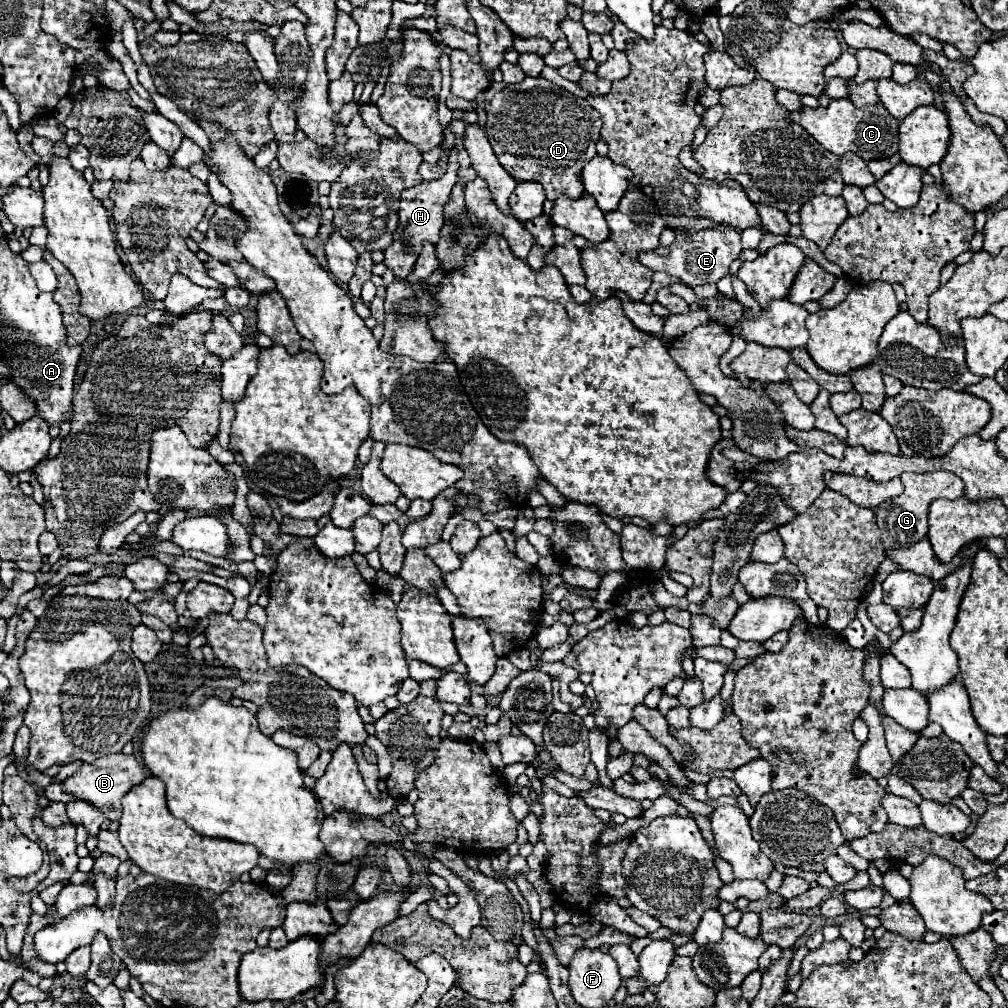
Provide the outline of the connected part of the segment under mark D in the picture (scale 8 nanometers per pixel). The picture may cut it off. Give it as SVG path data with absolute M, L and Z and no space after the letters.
M542 76L506 86L492 98L486 118L486 136L500 166L518 182L542 184L548 200L556 200L562 194L570 198L584 194L580 170L584 162L596 156L600 128L600 114L584 98L566 92Z

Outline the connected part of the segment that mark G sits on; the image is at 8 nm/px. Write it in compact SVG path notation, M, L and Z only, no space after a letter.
M904 472L900 478L904 484L904 494L890 498L888 502L882 502L878 508L874 508L874 514L878 518L878 528L882 532L882 540L886 548L906 548L916 544L928 534L928 508L932 500L938 498L956 500L964 496L962 480L948 472L928 472L928 474Z

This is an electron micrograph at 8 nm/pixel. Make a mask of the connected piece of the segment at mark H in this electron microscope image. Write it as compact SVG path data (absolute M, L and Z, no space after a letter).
M456 148L450 152L448 156L448 168L446 174L438 180L430 180L430 182L422 182L414 188L408 188L402 192L402 200L400 200L400 226L394 232L394 242L386 248L384 252L384 264L394 272L396 278L404 280L408 278L408 274L412 272L412 266L422 250L422 240L430 240L430 242L438 242L440 238L440 228L444 224L444 216L442 216L442 206L448 202L450 198L450 190L456 184L456 172L458 172L460 164L456 162Z

